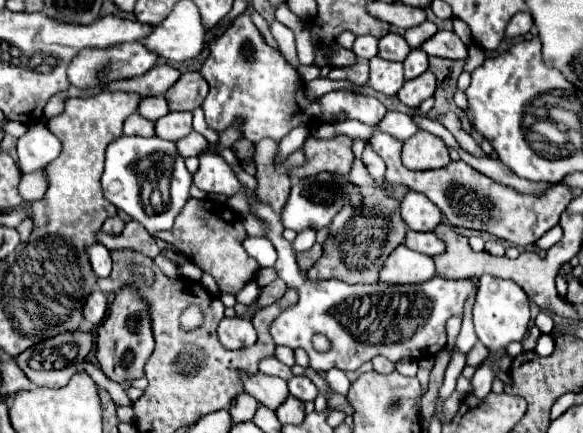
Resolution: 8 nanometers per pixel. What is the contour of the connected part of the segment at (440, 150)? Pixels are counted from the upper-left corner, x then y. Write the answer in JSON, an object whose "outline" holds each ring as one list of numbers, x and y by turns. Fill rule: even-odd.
{"outline":[[418,130,412,138,404,142,402,164,410,170,444,168,448,162,450,162,450,156,448,156,446,144,438,136,426,130]]}

